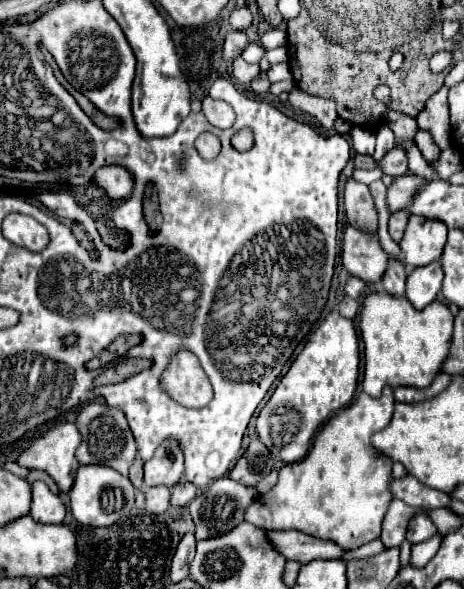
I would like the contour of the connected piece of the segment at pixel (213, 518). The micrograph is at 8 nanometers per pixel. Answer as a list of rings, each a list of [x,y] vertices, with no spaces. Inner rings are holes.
[[[222,477],[222,479],[212,481],[212,485],[202,495],[198,495],[196,501],[192,501],[192,505],[188,505],[194,525],[196,525],[196,533],[194,533],[196,539],[220,537],[220,535],[228,533],[230,529],[234,529],[240,521],[244,521],[244,513],[256,497],[258,497],[256,487],[240,485],[240,483],[232,481],[230,477]]]

